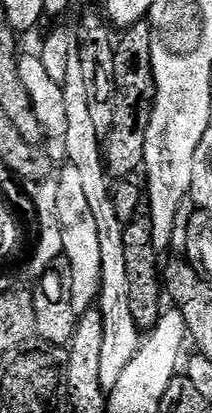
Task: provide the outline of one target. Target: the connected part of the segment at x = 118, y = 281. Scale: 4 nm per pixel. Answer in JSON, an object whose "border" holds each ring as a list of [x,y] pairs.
{"border":[[[78,54],[69,57],[69,69],[65,73],[65,81],[61,85],[65,97],[65,113],[69,116],[69,129],[65,129],[61,143],[67,146],[70,166],[81,173],[81,181],[85,185],[85,197],[89,200],[89,209],[93,209],[93,217],[97,217],[97,237],[101,237],[101,285],[97,306],[103,313],[105,325],[105,341],[101,345],[100,385],[104,392],[110,393],[129,361],[134,359],[141,344],[141,328],[133,317],[133,309],[129,305],[129,277],[125,273],[125,233],[124,223],[117,217],[115,196],[109,182],[105,151],[101,146],[101,137],[93,126],[89,96],[85,86]]]}

